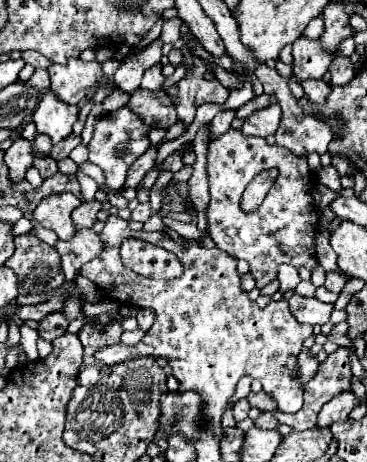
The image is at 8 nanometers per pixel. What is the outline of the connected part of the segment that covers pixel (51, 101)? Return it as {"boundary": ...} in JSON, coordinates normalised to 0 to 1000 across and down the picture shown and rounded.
{"boundary":[[[131,199],[114,208],[87,260],[104,286],[120,286],[142,299],[142,307],[163,307],[169,299],[196,290],[196,273],[213,260],[218,234],[185,221],[163,221],[153,203]]]}

